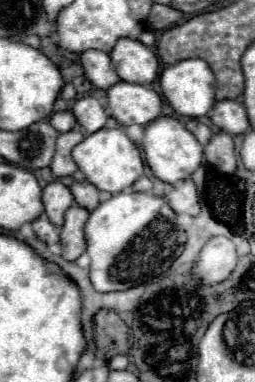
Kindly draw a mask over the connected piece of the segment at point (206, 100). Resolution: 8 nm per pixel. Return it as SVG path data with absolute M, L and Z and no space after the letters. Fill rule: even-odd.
M185 59L163 69L161 91L179 115L203 117L215 105L215 77L203 59Z

